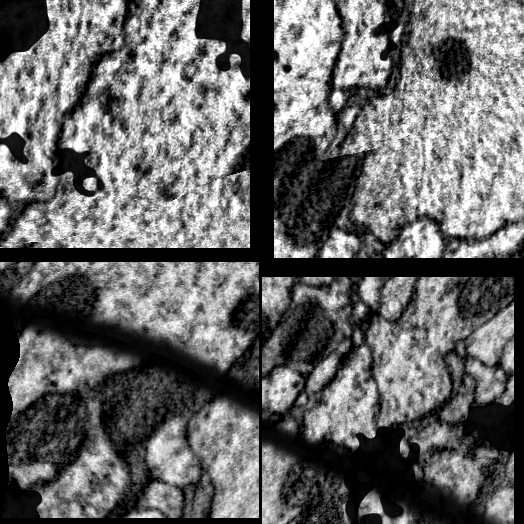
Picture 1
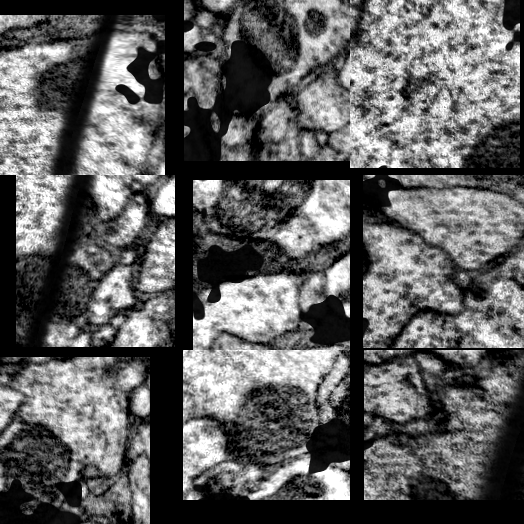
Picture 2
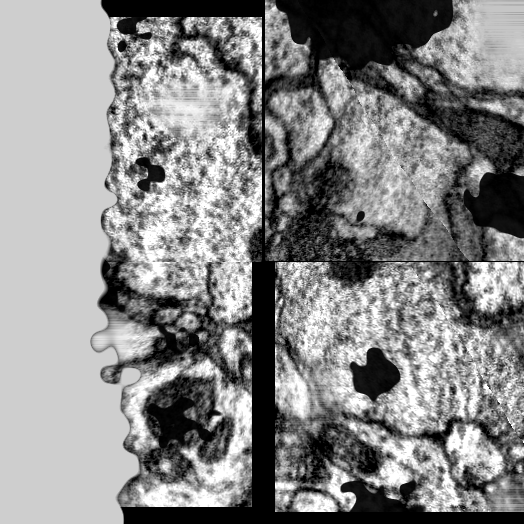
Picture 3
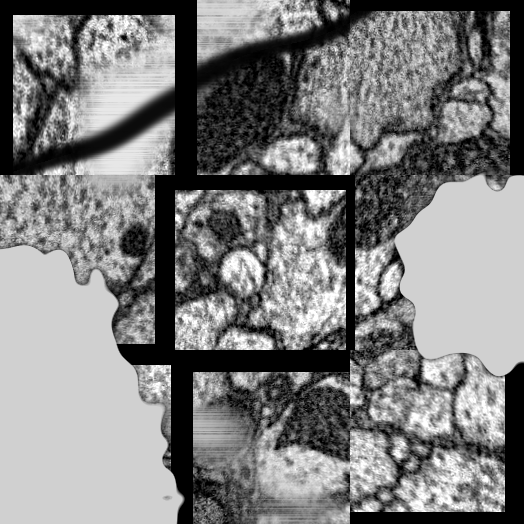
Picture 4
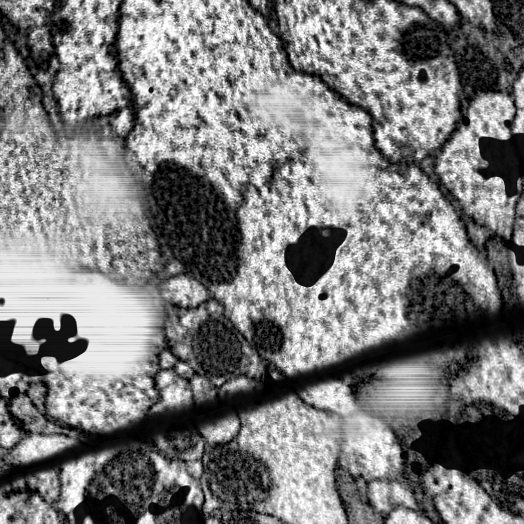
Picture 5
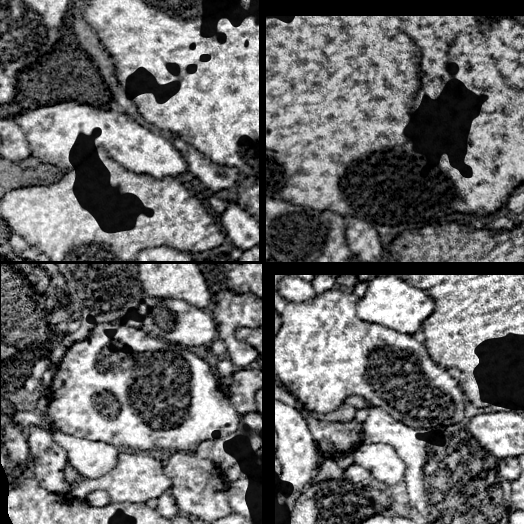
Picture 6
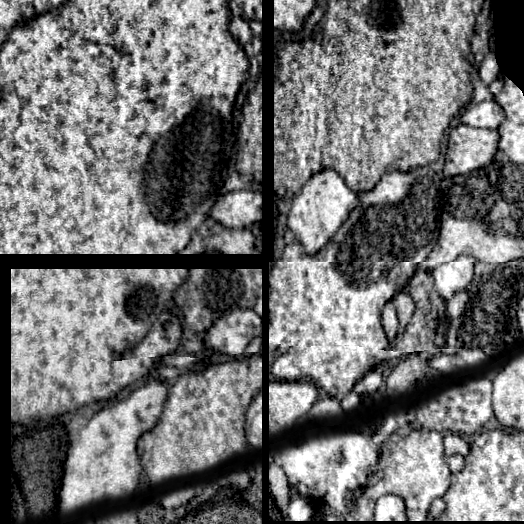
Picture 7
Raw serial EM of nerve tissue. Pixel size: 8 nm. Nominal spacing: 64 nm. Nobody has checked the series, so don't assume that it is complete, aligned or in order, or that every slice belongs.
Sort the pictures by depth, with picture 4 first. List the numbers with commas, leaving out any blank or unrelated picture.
4, 7, 2, 6, 5, 1, 3

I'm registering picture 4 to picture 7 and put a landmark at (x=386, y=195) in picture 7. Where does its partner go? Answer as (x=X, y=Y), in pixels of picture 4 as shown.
(x=385, y=158)

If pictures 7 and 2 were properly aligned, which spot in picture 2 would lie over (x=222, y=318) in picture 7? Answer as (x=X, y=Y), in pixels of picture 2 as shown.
(x=94, y=292)

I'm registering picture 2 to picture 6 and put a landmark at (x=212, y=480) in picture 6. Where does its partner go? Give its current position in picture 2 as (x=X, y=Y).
(x=264, y=150)

